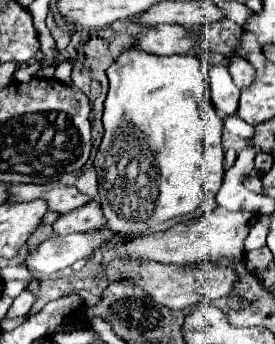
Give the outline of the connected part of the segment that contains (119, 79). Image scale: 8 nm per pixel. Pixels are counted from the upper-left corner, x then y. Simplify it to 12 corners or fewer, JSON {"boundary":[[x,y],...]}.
{"boundary":[[124,50],[94,158],[106,224],[48,238],[54,274],[112,236],[218,208],[222,118],[194,55]]}

